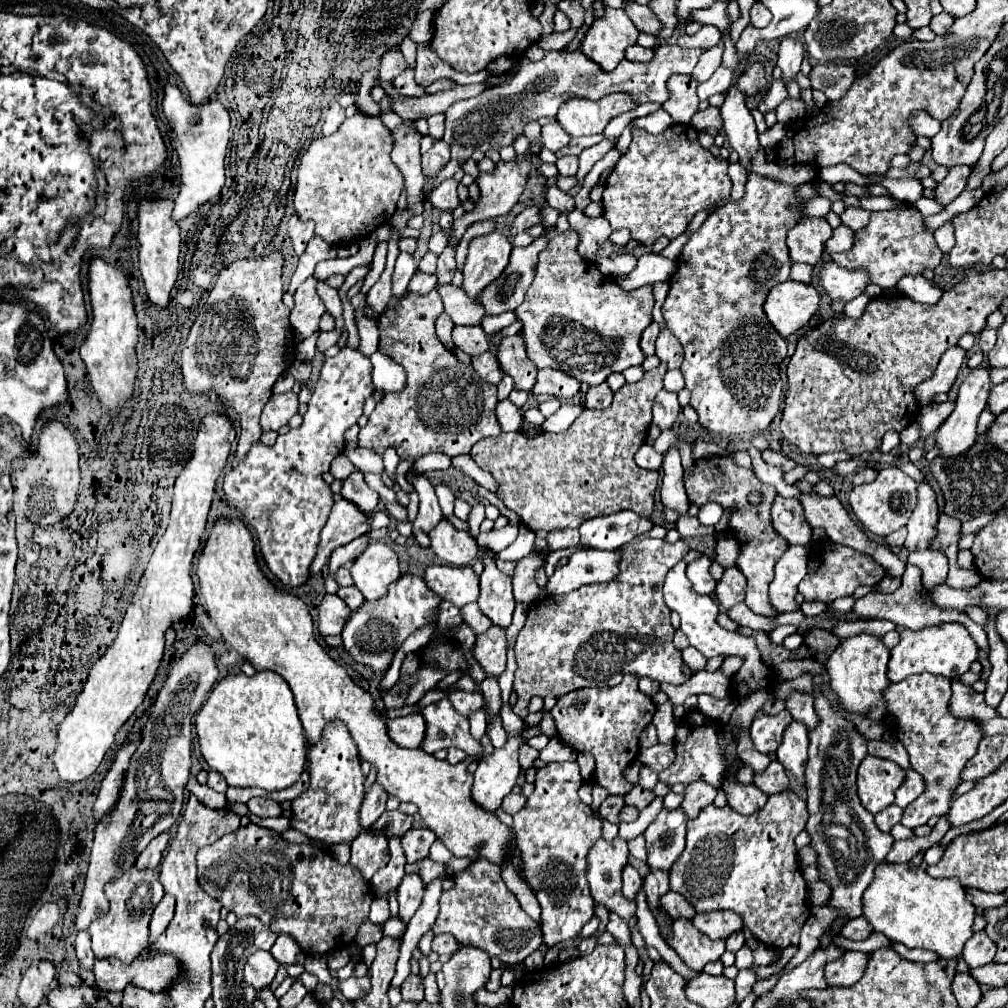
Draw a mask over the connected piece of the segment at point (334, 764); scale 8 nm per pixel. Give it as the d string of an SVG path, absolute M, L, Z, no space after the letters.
M329 722L323 730L323 738L315 746L307 746L305 772L309 774L311 786L291 802L291 828L305 834L309 840L321 842L325 846L353 842L359 832L359 806L365 798L365 774L361 772L359 754L347 726L343 722Z

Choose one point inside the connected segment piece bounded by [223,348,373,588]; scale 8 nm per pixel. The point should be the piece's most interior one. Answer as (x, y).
(278, 491)

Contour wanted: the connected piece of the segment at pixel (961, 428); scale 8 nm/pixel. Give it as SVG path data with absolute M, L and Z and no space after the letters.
M975 368L969 372L969 376L961 382L959 386L959 398L955 402L955 410L951 416L943 422L943 426L937 430L935 446L941 448L941 456L951 456L951 454L961 454L963 450L969 450L975 444L977 438L977 418L983 412L989 392L991 392L991 376L989 368Z

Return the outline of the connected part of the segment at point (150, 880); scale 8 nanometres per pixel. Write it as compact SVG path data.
M135 866L127 868L119 878L107 882L105 896L109 900L109 912L101 914L87 928L93 936L93 952L97 958L119 958L125 964L131 964L147 946L149 946L149 920L151 910L163 898L163 886L157 878L157 870L139 870Z

